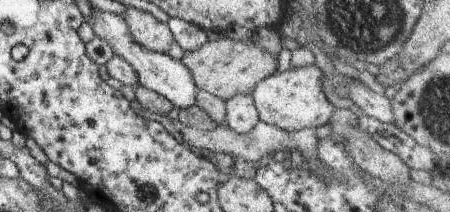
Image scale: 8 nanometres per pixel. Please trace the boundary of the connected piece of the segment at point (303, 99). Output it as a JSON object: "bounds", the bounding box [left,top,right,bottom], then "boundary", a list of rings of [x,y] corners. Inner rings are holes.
{"bounds":[253,64,333,134],"boundary":[[[315,64],[276,71],[263,78],[254,89],[253,101],[258,109],[260,121],[285,131],[302,134],[306,130],[316,129],[329,122],[333,106],[328,102],[322,87],[323,73]]]}

